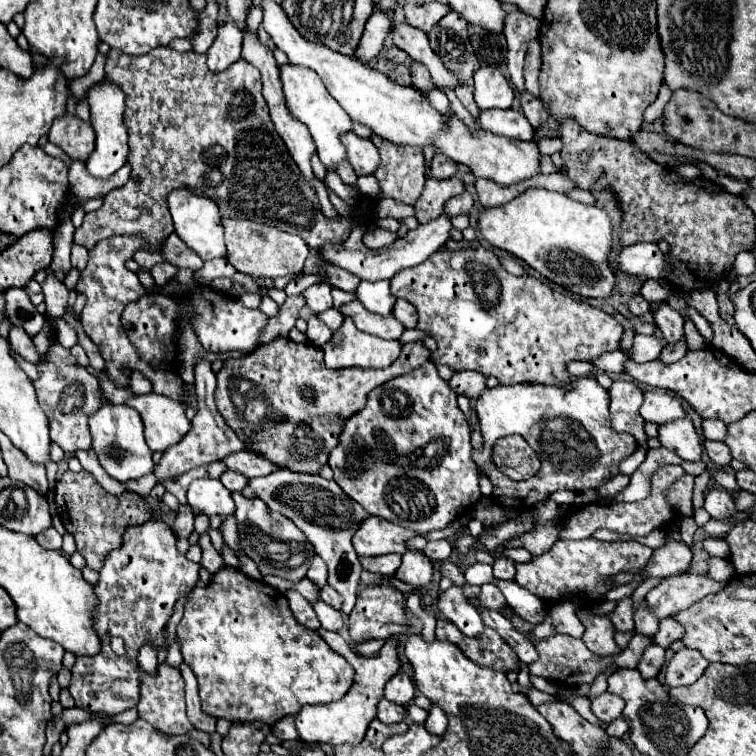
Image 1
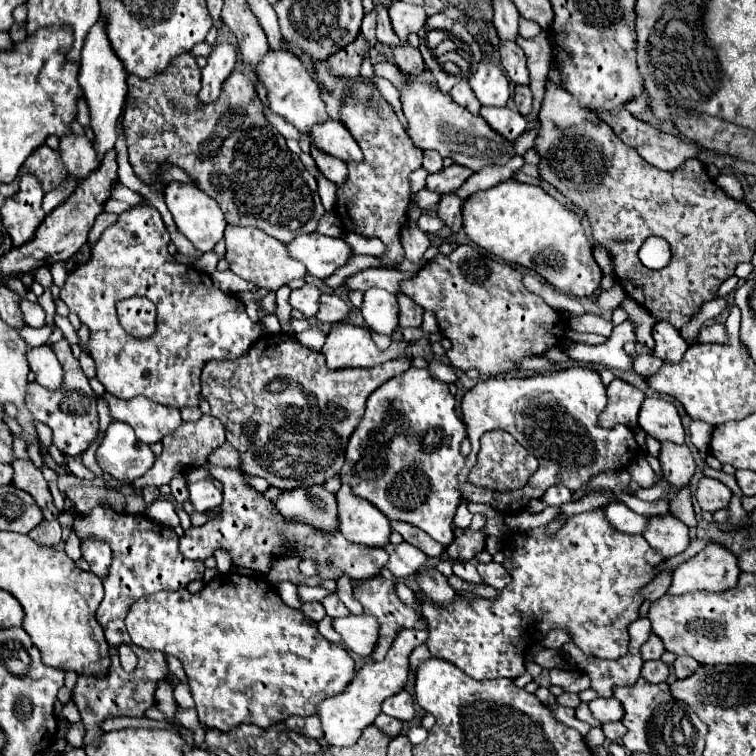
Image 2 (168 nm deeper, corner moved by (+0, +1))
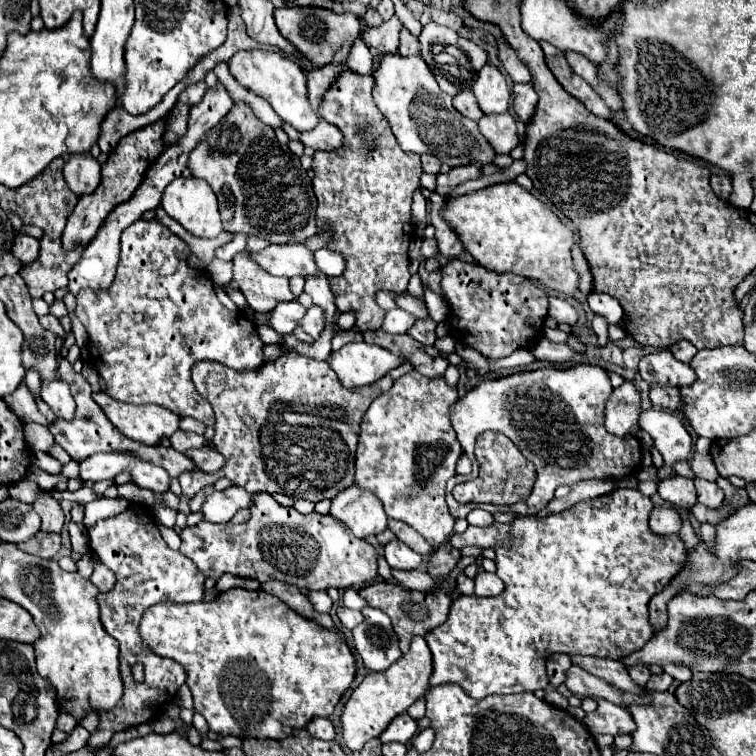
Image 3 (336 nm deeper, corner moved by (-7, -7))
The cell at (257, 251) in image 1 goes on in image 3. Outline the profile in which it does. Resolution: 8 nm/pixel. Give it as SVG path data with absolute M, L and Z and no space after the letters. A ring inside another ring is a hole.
M247 250L235 254L233 258L233 280L239 282L247 304L255 312L269 312L279 302L295 300L289 290L289 280L263 270Z

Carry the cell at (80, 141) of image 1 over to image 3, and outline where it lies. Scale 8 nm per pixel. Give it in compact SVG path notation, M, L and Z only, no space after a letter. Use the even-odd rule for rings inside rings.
M71 154L63 176L77 196L91 194L101 182L101 164L91 154Z

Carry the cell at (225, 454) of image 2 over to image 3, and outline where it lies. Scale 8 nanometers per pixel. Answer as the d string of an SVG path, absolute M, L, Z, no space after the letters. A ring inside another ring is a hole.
M205 446L205 448L199 448L199 450L189 450L185 456L189 456L203 472L217 472L225 466L225 456L219 454L211 446Z

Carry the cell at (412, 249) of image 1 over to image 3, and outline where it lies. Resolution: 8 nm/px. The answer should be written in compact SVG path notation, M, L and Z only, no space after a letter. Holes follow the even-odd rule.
M271 244L253 256L267 272L271 272L275 276L307 278L307 276L319 274L315 256L305 244L283 244L283 246Z

